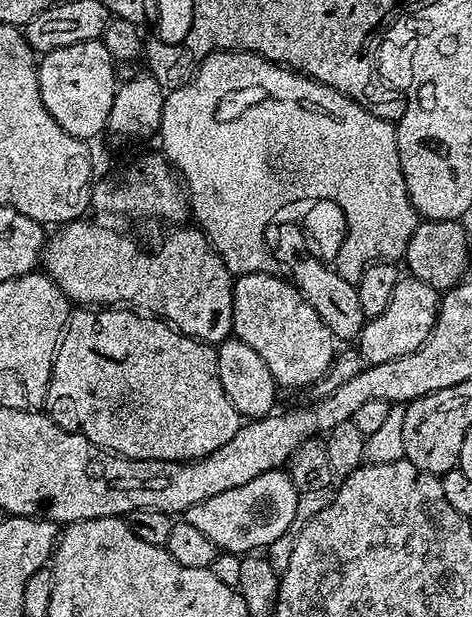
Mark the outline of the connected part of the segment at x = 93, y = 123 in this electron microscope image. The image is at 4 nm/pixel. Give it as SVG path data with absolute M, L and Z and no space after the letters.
M103 39L78 41L78 45L66 45L66 49L43 52L36 69L42 105L46 105L50 117L54 117L66 133L92 141L108 126L107 118L118 86L116 66L117 60L110 49L106 49Z

